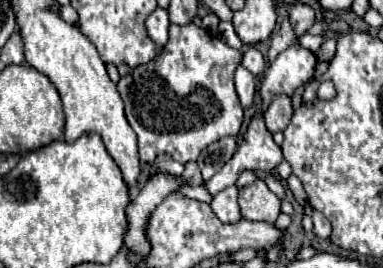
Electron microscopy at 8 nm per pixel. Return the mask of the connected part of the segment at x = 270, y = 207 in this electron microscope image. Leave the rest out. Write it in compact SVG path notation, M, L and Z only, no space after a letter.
M260 179L240 189L238 203L242 209L242 217L248 221L274 223L280 215L280 199Z

